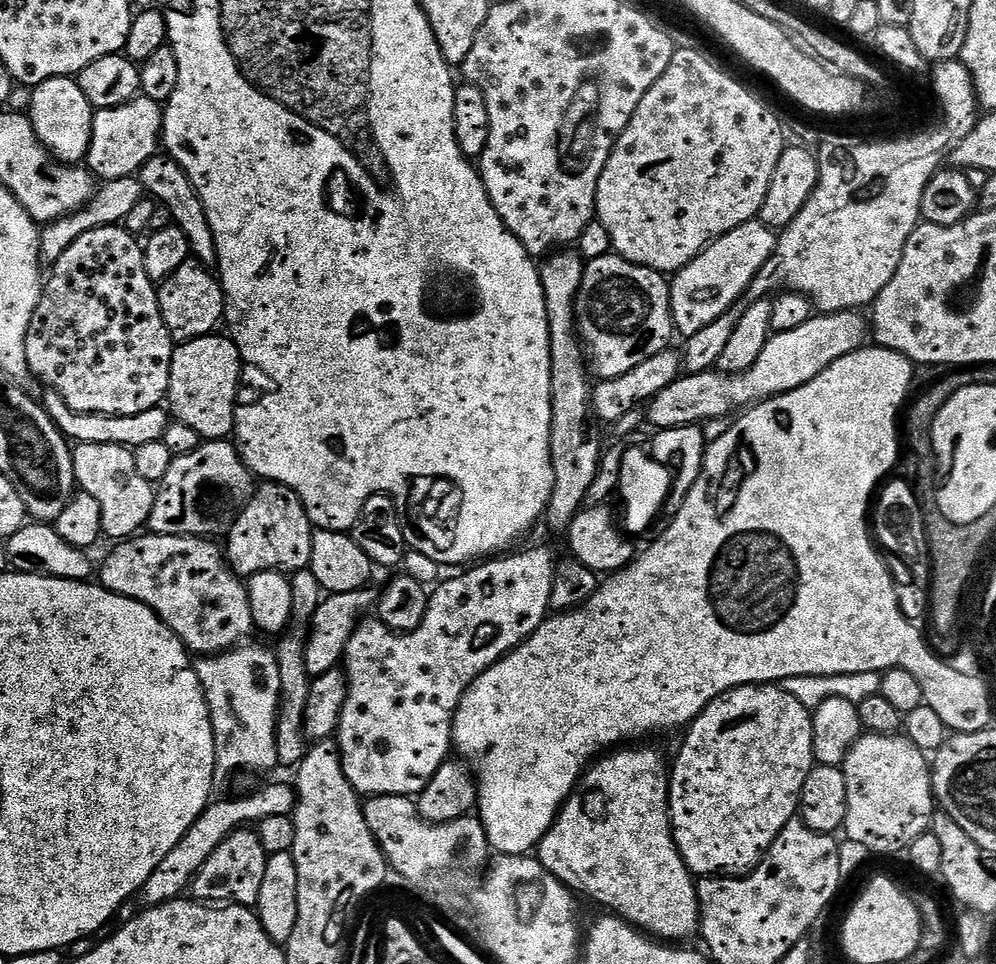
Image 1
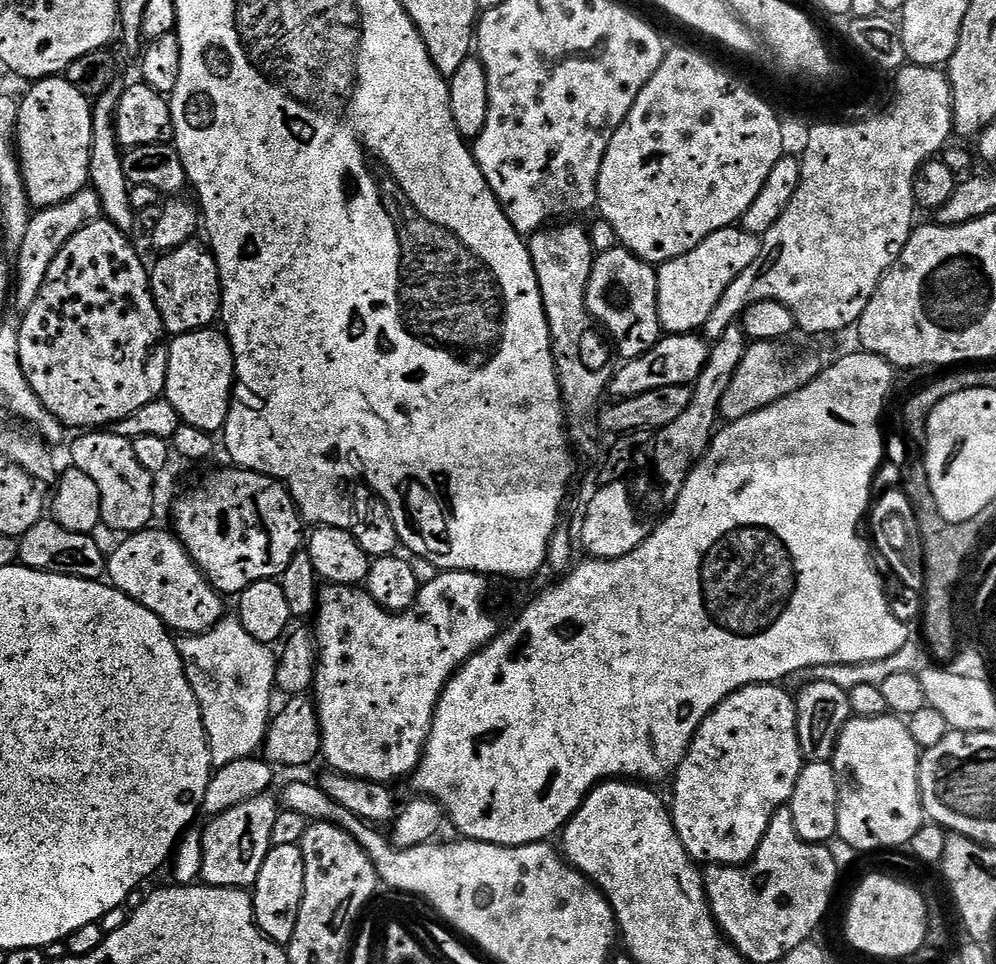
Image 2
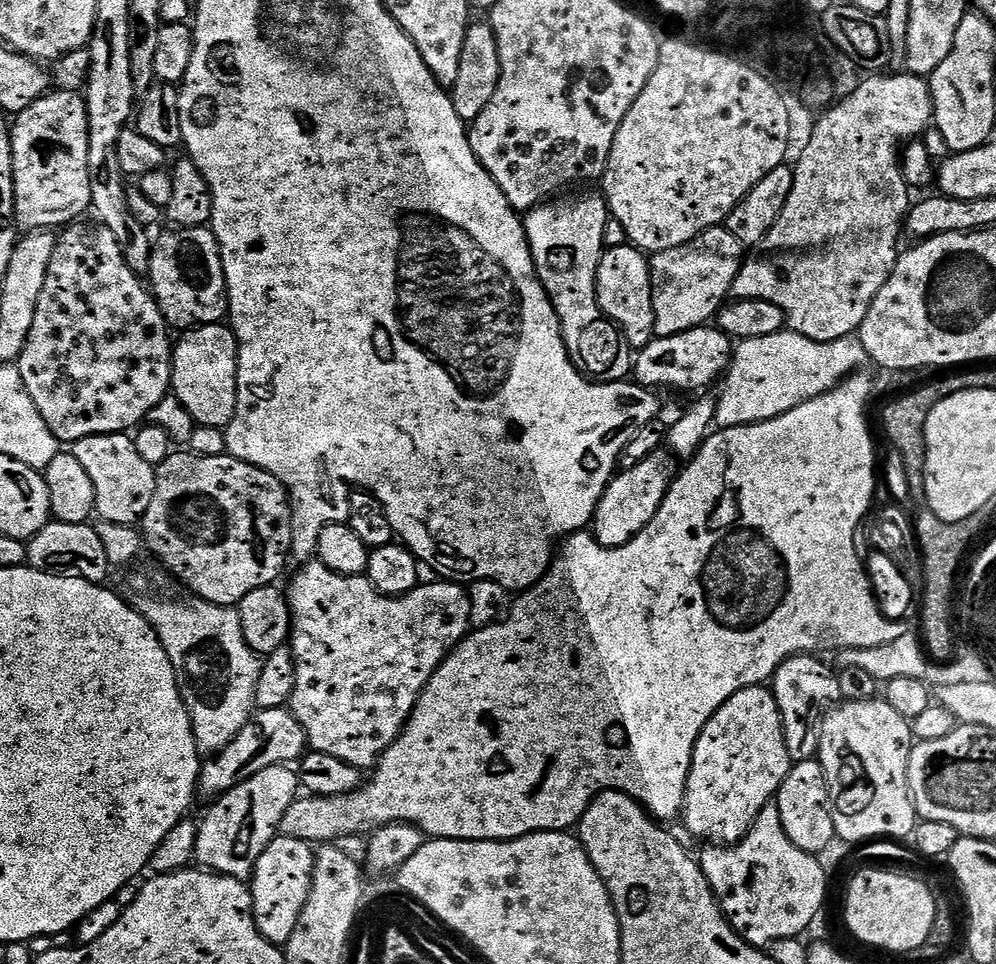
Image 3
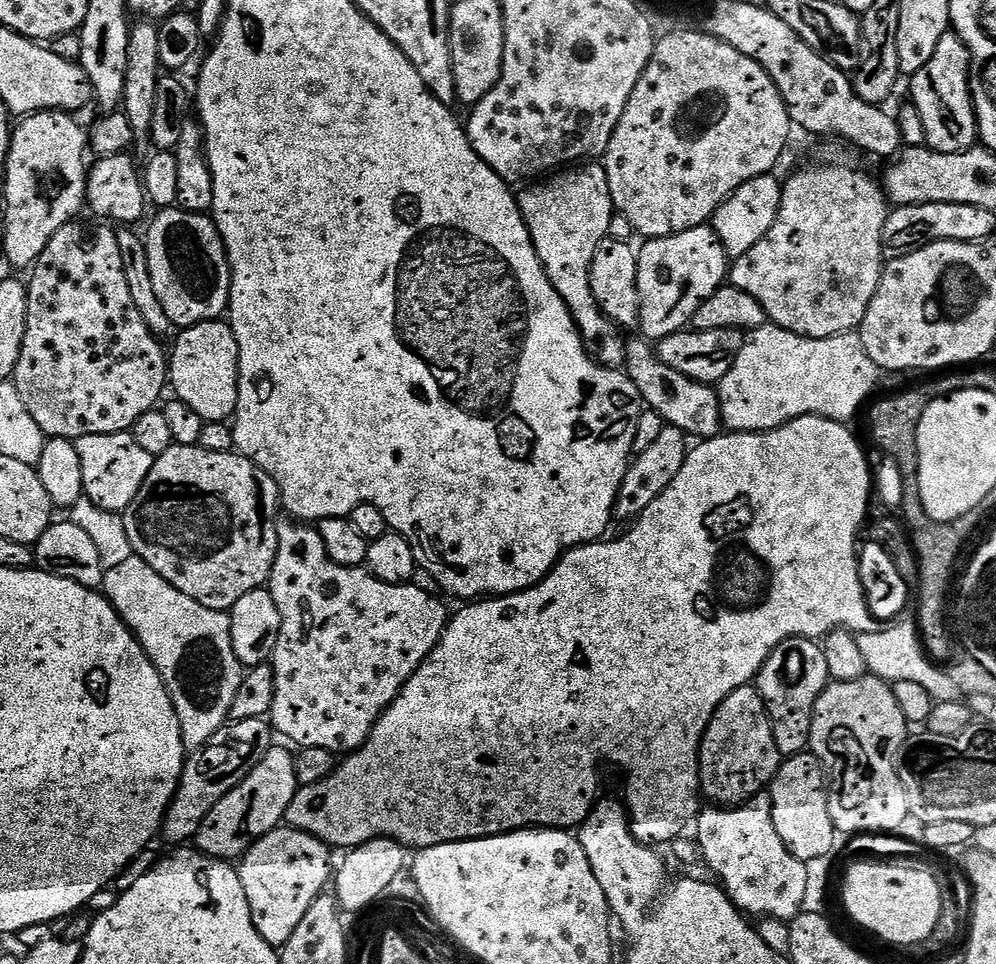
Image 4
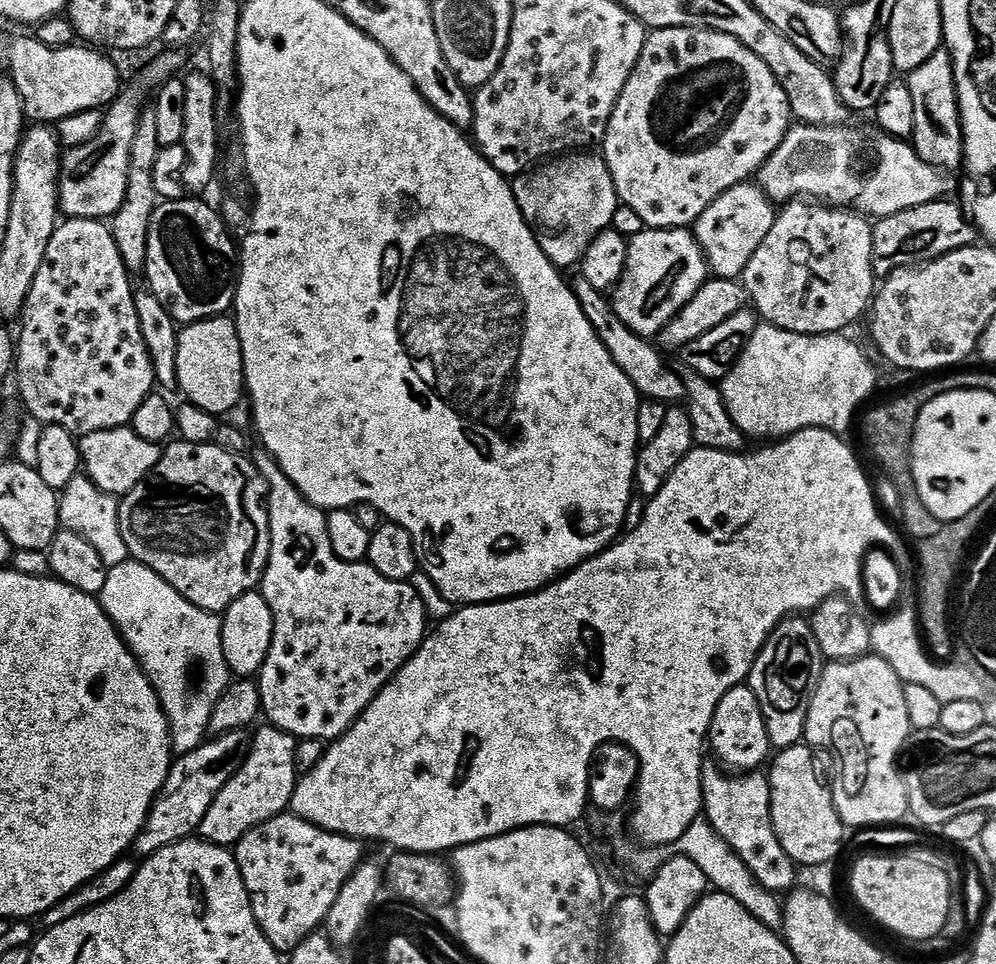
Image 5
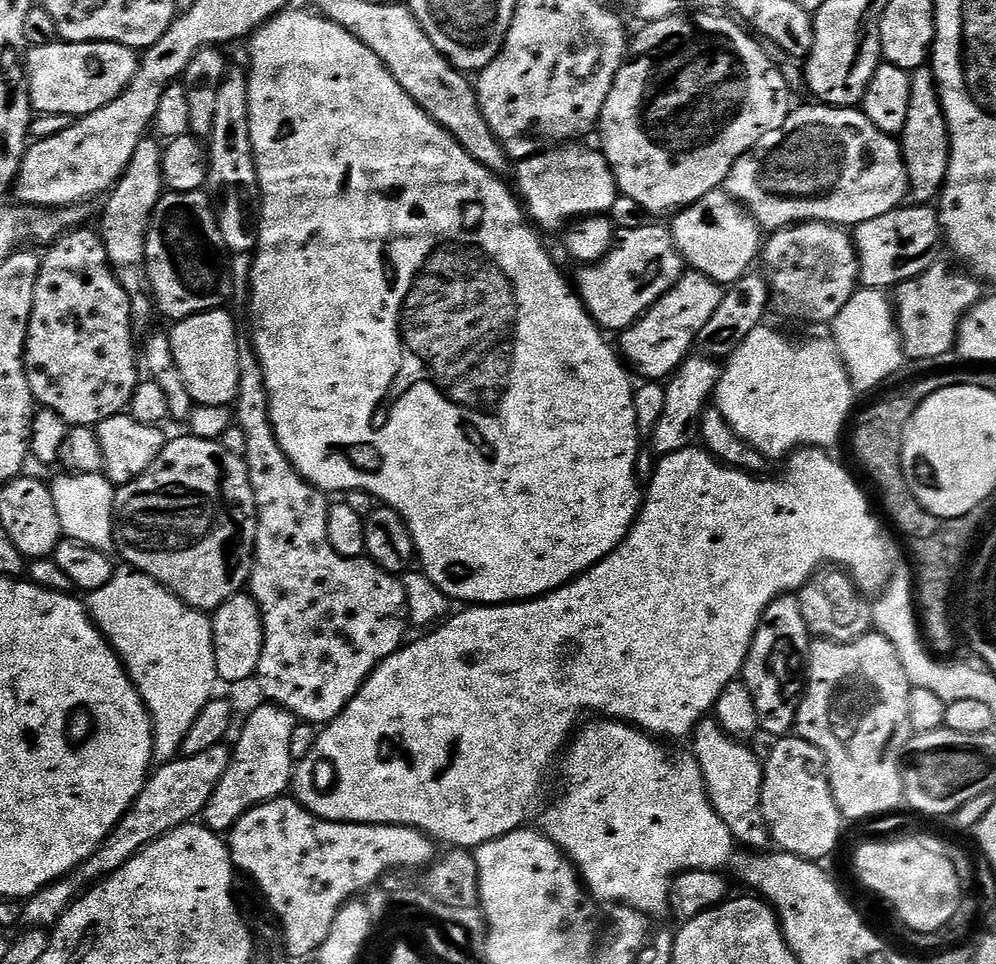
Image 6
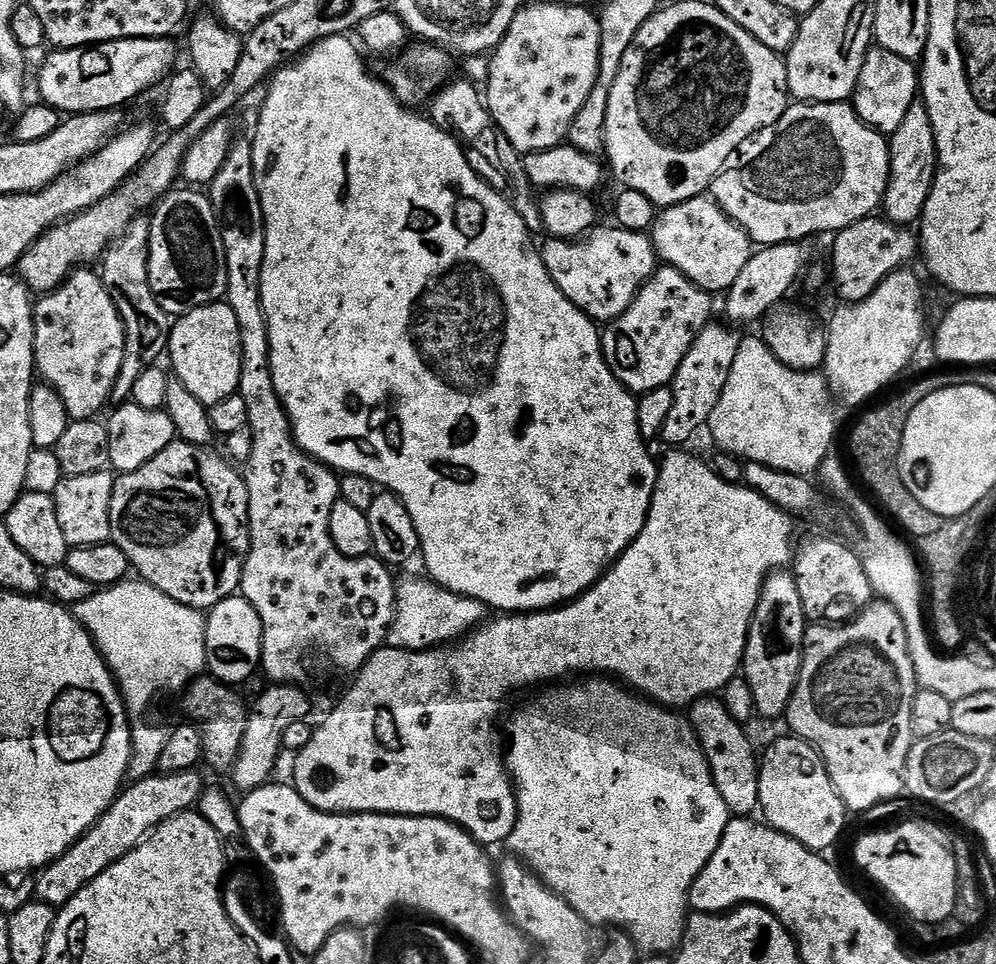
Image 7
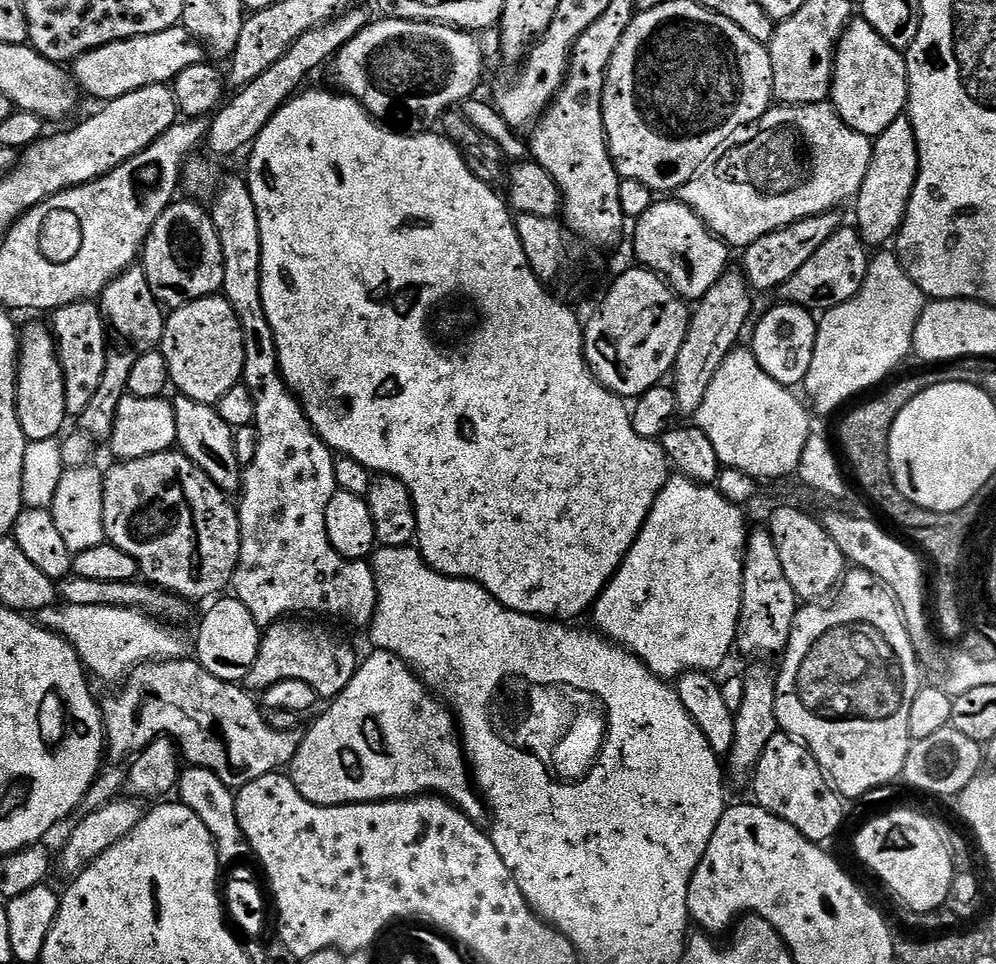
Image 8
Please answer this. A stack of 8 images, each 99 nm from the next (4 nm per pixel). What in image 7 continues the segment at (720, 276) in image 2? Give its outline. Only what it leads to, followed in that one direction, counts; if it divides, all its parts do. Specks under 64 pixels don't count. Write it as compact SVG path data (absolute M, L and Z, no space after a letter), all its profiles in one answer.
M597 226L593 228L588 233L586 242L548 238L543 241L545 244L542 244L540 248L540 257L544 260L550 278L554 278L558 290L562 290L562 294L566 294L566 298L570 298L570 302L574 302L574 306L581 308L591 320L597 322L617 320L630 306L630 302L636 297L640 287L656 273L658 267L658 257L656 248L652 245L651 235L631 232L619 226L611 227Z

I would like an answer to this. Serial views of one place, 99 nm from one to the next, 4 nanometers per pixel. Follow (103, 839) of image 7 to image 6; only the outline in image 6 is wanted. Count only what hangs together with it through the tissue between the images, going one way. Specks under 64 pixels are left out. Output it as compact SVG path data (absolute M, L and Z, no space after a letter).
M223 742L214 745L212 749L203 751L202 754L177 758L168 764L159 765L149 775L142 794L138 794L138 798L133 802L128 813L105 838L99 850L63 880L55 880L38 894L23 901L20 909L20 924L28 930L51 929L64 915L64 911L68 909L72 901L89 886L103 880L122 866L126 866L126 862L130 862L134 854L138 854L158 838L170 834L170 830L180 828L183 824L193 823L210 802L218 782L222 782L222 774L226 774L231 761L232 748Z

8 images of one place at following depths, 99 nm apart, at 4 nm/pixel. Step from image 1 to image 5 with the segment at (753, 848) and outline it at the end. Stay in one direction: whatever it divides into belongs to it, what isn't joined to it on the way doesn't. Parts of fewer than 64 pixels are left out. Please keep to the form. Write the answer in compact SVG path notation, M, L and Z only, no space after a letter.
M741 686L730 690L726 698L718 702L706 740L710 745L711 755L713 752L717 756L713 757L733 773L760 770L769 763L774 749L770 742L770 734L766 730L766 718L762 714L762 706L752 688Z

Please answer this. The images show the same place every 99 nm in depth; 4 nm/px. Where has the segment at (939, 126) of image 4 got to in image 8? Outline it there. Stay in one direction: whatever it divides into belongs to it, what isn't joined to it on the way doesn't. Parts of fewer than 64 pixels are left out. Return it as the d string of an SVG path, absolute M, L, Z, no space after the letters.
M907 115L899 116L894 122L890 122L890 126L886 126L886 130L882 130L882 134L872 140L872 157L870 158L870 170L866 170L866 182L862 182L862 190L856 196L854 201L854 207L856 207L856 221L854 221L854 227L860 236L864 240L864 243L869 246L875 246L875 244L882 244L878 246L884 246L887 242L895 241L896 236L900 232L902 222L906 218L906 210L910 206L910 194L914 194L914 182L918 182L918 142L914 138L914 126L909 122Z

